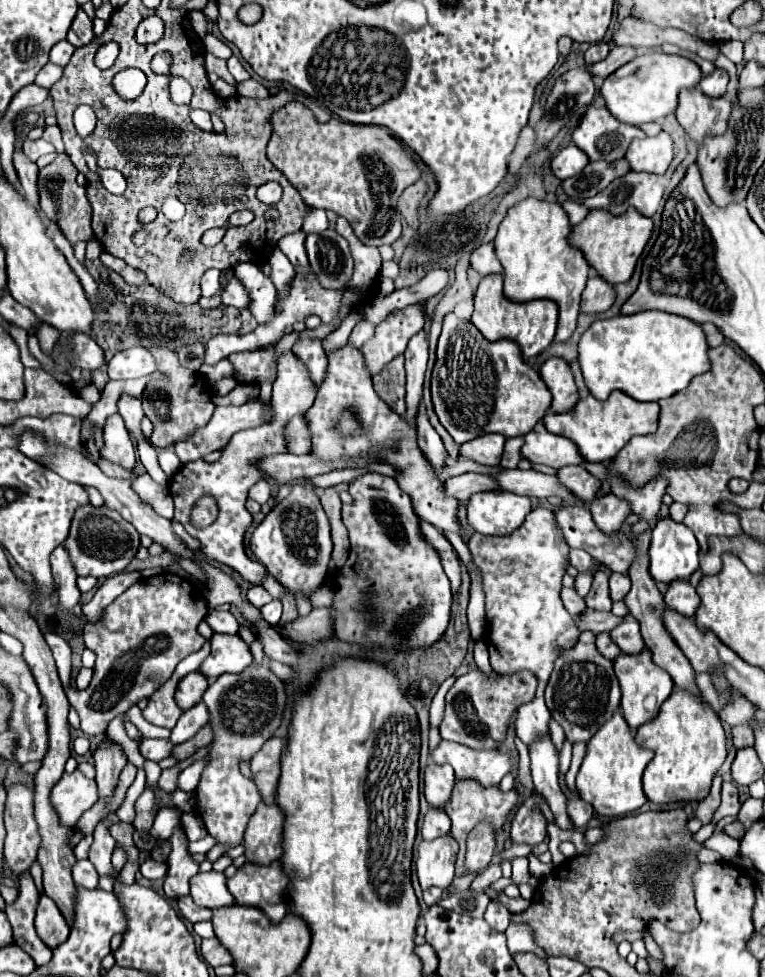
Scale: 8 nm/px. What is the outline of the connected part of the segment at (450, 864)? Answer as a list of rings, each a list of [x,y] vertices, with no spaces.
[[[451,835],[439,837],[437,841],[423,841],[419,845],[417,873],[423,891],[431,887],[439,889],[451,887],[457,849],[459,849],[457,841],[453,841]]]

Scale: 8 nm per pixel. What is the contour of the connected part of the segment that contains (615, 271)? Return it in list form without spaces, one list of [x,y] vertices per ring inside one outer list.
[[[627,209],[617,217],[605,211],[589,211],[589,215],[571,229],[569,243],[583,253],[587,263],[599,273],[601,279],[605,279],[609,285],[617,285],[631,279],[635,263],[643,253],[651,233],[653,221],[649,217],[641,217],[641,213],[635,209]]]

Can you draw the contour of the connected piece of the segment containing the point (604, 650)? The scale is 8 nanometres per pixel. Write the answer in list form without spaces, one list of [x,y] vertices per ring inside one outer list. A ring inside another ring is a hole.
[[[599,633],[597,635],[597,649],[607,659],[615,659],[621,653],[621,649],[615,645],[615,641],[611,639],[609,633]]]

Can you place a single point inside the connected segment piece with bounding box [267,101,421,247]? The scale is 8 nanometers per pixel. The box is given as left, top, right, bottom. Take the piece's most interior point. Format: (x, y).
(359, 171)

